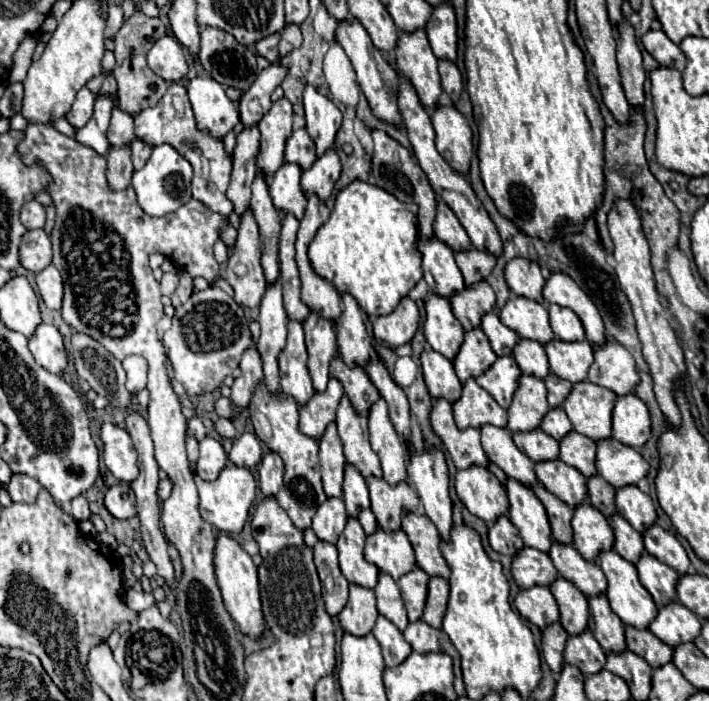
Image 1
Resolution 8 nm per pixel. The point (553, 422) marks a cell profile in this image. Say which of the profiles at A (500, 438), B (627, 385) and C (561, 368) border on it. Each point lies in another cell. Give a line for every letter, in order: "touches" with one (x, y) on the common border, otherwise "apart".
A: apart
B: apart
C: apart

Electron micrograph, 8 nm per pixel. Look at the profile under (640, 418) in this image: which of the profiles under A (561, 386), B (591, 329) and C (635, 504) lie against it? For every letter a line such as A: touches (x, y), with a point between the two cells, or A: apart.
A: apart
B: apart
C: apart

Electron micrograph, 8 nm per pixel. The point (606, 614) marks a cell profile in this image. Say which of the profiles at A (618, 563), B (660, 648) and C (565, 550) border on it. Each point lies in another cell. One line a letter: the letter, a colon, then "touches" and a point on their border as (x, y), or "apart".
A: touches (613, 610)
B: touches (624, 637)
C: touches (595, 595)

